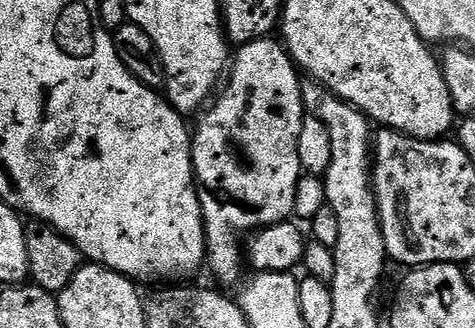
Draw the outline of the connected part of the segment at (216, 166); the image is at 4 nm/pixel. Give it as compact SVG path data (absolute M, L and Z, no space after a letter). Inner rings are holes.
M278 38L254 39L251 43L242 44L236 51L239 52L236 55L234 52L233 62L229 67L229 78L226 80L227 88L226 83L222 88L223 96L221 91L218 98L202 112L204 115L199 128L194 128L191 165L195 173L199 204L203 210L203 225L207 233L206 266L211 266L212 273L221 282L238 284L244 278L243 263L245 267L245 247L242 242L239 244L239 238L243 234L246 236L248 233L272 227L274 223L282 223L292 218L297 185L304 174L297 153L297 137L301 137L305 108L300 72Z

